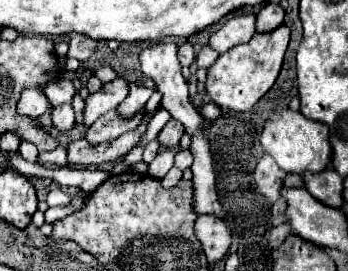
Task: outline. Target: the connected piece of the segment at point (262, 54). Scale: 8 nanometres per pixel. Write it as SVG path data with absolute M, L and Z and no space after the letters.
M281 25L277 27L277 31L271 33L255 33L249 43L235 45L223 55L219 55L217 61L207 71L205 91L209 99L223 111L251 109L275 83L283 63L287 43L289 43L289 29Z

